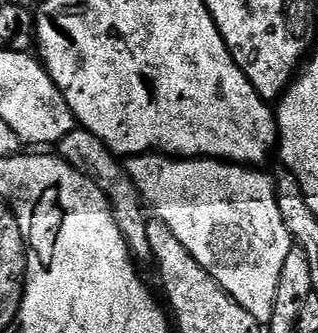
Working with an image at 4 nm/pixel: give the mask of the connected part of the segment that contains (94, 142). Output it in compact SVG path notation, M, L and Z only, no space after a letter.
M81 128L74 129L68 133L64 139L57 143L56 150L59 157L65 159L70 166L76 168L82 175L88 176L104 192L105 198L110 202L110 207L113 210L117 227L120 228L125 242L129 244L134 260L141 265L153 263L154 256L147 236L149 219L147 215L144 216L142 214L144 200L125 165L119 163L121 162L119 157L113 154L94 133Z

